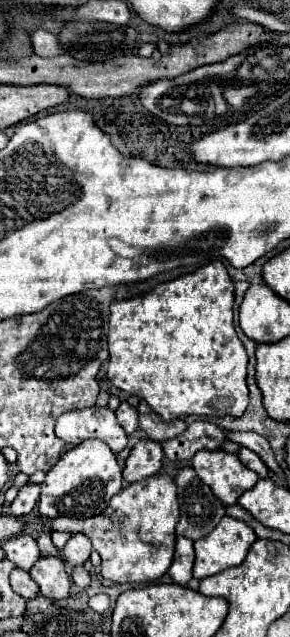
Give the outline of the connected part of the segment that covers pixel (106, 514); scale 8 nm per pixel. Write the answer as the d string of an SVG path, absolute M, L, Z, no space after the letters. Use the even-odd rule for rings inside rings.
M169 475L145 477L121 489L109 503L109 507L95 517L75 519L75 517L55 517L41 519L41 523L51 531L83 533L91 539L93 549L101 555L101 575L113 583L145 583L159 579L173 561L175 549L175 525L179 521L177 487Z

